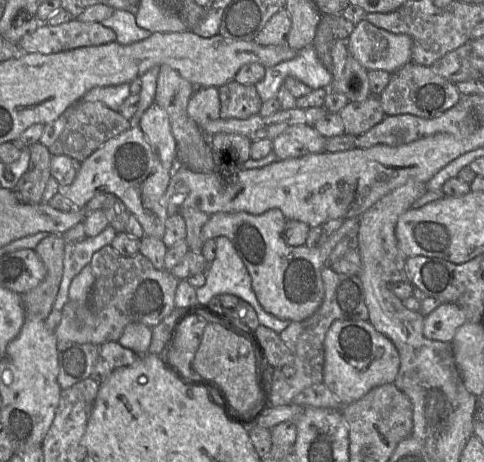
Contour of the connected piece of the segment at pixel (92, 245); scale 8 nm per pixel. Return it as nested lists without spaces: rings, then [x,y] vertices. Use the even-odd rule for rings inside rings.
[[[108,225],[94,237],[86,237],[81,242],[65,242],[63,258],[63,274],[53,309],[62,311],[69,301],[69,287],[73,278],[90,264],[93,254],[106,245],[111,245],[117,232]]]

